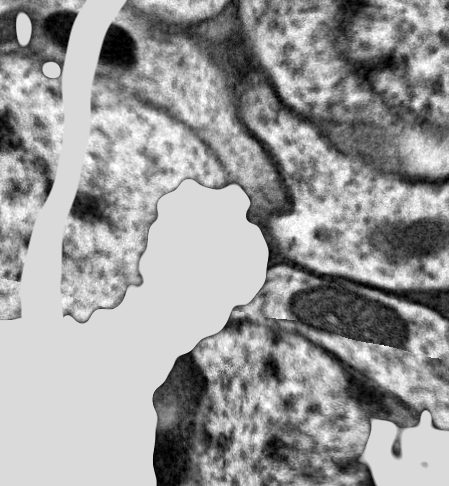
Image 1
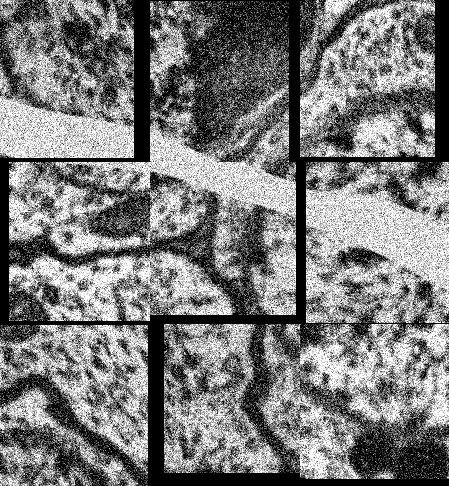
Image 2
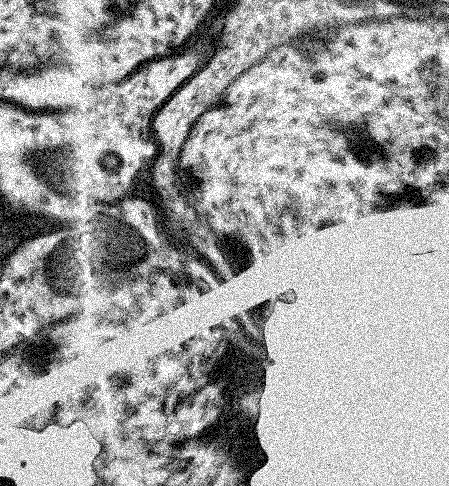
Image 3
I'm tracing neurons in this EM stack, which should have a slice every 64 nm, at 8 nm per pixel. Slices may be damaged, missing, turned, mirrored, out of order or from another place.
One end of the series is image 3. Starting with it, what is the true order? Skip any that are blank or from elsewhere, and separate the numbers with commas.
3, 1, 2

